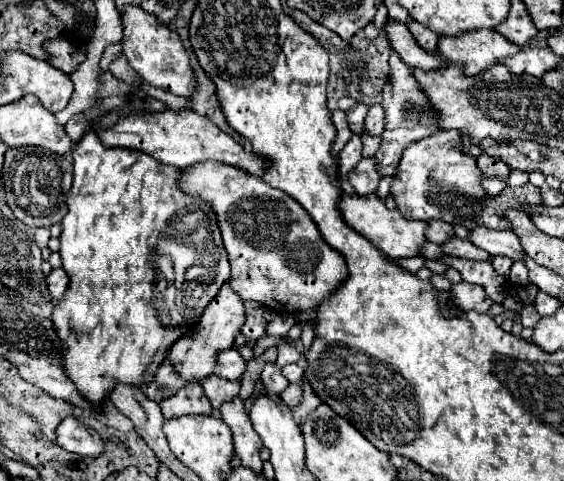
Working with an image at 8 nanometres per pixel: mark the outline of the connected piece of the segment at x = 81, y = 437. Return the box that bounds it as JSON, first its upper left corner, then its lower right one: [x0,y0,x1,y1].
[54,417,104,457]

